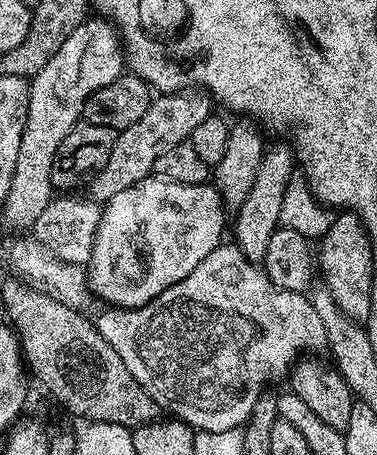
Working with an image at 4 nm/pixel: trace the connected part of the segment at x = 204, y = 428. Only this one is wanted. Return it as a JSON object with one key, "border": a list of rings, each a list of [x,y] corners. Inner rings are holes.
{"border":[[[222,242],[218,248],[211,250],[211,254],[207,254],[207,258],[203,258],[203,262],[199,262],[199,266],[195,266],[195,270],[191,270],[191,274],[183,278],[183,282],[175,282],[175,286],[163,290],[163,294],[159,294],[151,302],[138,308],[109,306],[104,310],[106,312],[95,316],[99,334],[103,334],[103,338],[107,338],[107,342],[111,345],[111,350],[115,350],[119,358],[123,358],[123,366],[131,370],[135,382],[139,382],[139,386],[147,390],[147,394],[156,402],[158,409],[165,411],[166,408],[169,411],[166,413],[170,417],[181,420],[198,432],[218,432],[241,428],[248,421],[257,399],[266,391],[265,383],[268,380],[277,380],[280,376],[281,379],[288,377],[293,365],[299,359],[299,354],[317,354],[320,353],[317,352],[320,348],[322,350],[327,345],[327,330],[323,326],[323,318],[319,318],[319,310],[315,310],[312,299],[303,292],[292,292],[275,287],[269,275],[265,273],[264,267],[246,258],[233,242]]]}

